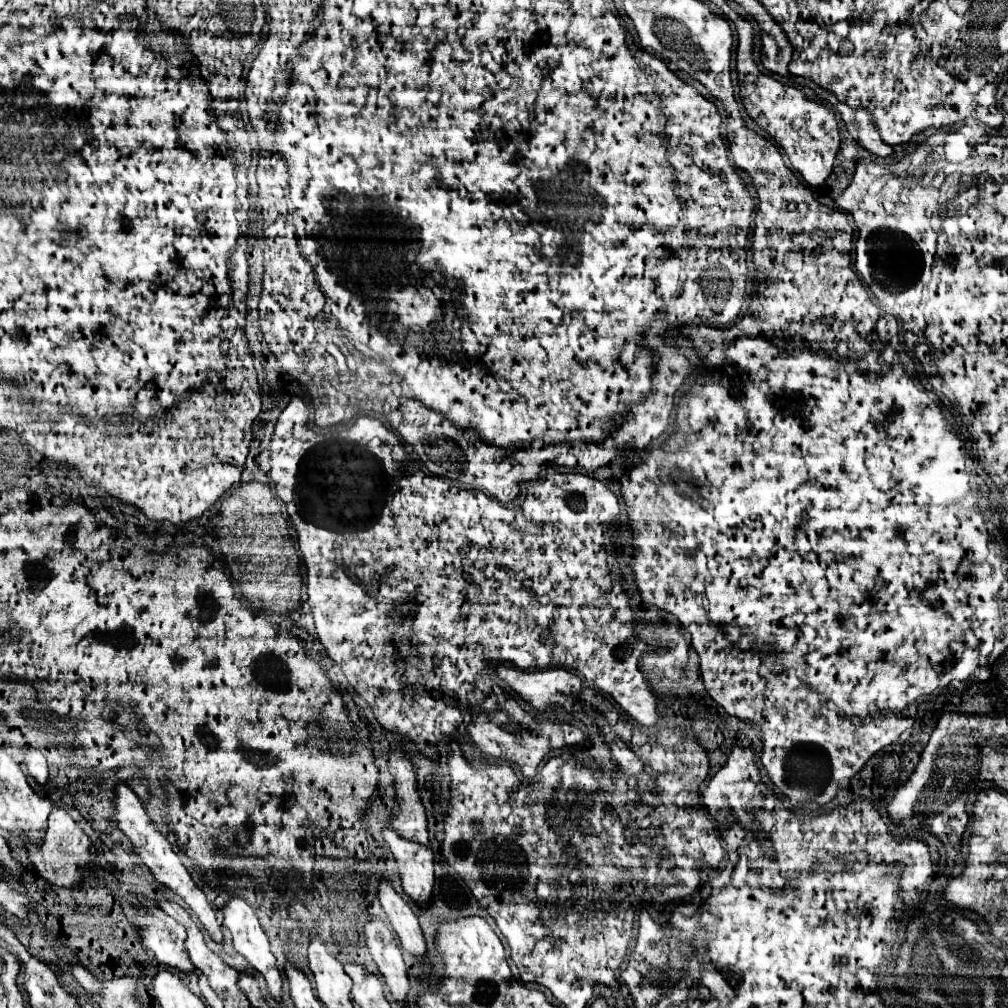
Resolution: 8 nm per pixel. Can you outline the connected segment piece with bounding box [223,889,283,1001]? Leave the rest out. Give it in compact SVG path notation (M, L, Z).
M227 889L227 903L223 905L223 915L225 915L223 925L225 925L225 927L231 931L231 935L233 935L235 951L241 953L241 955L249 961L249 965L251 965L253 969L257 969L257 971L265 977L267 987L269 987L269 993L271 993L277 1001L281 1001L281 993L283 993L283 991L281 991L281 985L283 985L283 981L281 981L281 971L279 971L279 967L277 967L275 955L273 955L271 949L269 949L269 939L267 939L265 931L261 929L259 919L257 919L257 915L255 915L253 907L247 905L241 895L237 895L235 891Z

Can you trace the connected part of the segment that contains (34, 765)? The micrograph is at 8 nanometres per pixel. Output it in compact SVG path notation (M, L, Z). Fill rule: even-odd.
M37 749L29 751L29 755L25 757L25 763L29 765L29 773L43 785L47 781L47 775L49 775L47 773L47 759L43 757L43 753Z

